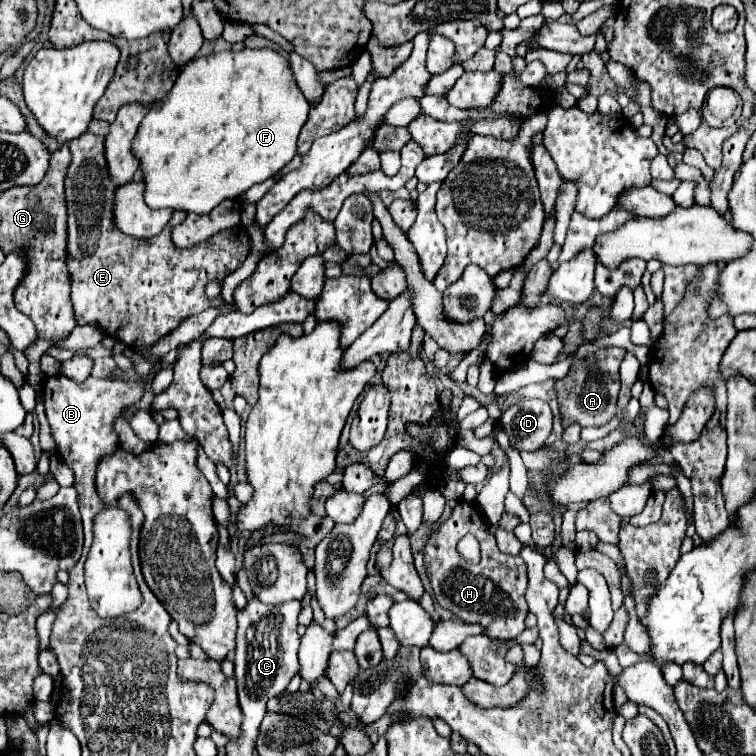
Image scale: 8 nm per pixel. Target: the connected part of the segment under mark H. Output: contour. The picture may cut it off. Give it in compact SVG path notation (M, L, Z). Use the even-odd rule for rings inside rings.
M460 501L456 505L452 517L444 525L440 525L430 537L430 543L424 549L424 565L436 601L464 623L482 625L486 637L504 641L518 637L526 629L524 623L528 615L528 605L524 601L524 593L528 587L526 563L522 561L522 557L504 555L496 547L496 539L488 533L488 523L480 507L468 505L466 501ZM466 533L472 533L480 543L482 561L478 565L464 561L456 551L458 541Z

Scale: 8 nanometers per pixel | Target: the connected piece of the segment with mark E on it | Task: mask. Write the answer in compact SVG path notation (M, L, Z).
M90 131L82 133L80 137L72 139L68 143L70 153L72 153L72 163L66 175L66 205L68 205L68 273L72 279L72 305L76 313L76 323L78 325L98 325L106 335L114 337L116 341L122 341L130 349L142 353L146 359L152 363L156 361L150 353L150 349L170 331L174 331L182 319L202 313L208 307L216 307L220 315L236 311L234 305L226 305L222 299L210 301L204 293L204 287L210 279L222 281L228 273L238 269L248 251L248 235L246 229L230 229L230 231L220 231L212 235L210 239L188 247L180 249L172 243L170 231L174 225L184 221L184 213L174 213L168 225L162 229L160 235L152 239L134 239L134 237L124 237L114 225L112 225L112 197L116 193L116 187L112 185L112 179L108 177L108 167L104 165L104 137L94 135Z

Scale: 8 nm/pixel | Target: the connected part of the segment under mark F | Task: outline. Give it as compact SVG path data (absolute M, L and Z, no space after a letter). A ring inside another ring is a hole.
M264 47L264 49L244 49L240 53L234 51L220 51L220 53L212 53L208 57L198 57L194 61L190 61L178 75L174 87L164 95L162 101L158 101L142 119L138 133L132 141L132 153L134 157L140 161L140 169L144 173L144 201L150 209L172 209L172 211L186 211L186 213L198 213L198 215L206 215L210 213L216 205L220 205L224 199L236 199L240 197L244 191L248 191L252 185L262 183L264 179L270 179L272 175L276 175L284 165L288 165L292 161L292 157L296 155L296 139L298 133L302 129L302 125L308 119L308 109L310 103L306 101L306 97L302 95L302 91L298 89L294 77L292 77L292 69L288 67L288 63L284 61L282 55L278 55L276 51Z

